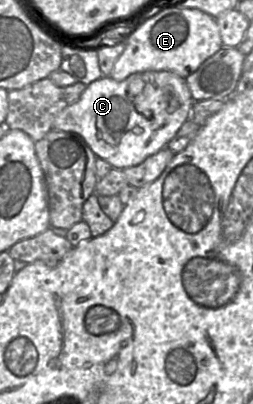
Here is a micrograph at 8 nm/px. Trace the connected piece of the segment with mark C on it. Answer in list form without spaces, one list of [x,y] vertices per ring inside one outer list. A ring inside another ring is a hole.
[[[171,71],[133,73],[123,81],[102,76],[87,85],[77,101],[56,115],[52,130],[79,134],[97,157],[110,163],[113,168],[123,170],[142,163],[147,157],[167,147],[181,126],[191,118],[193,104],[186,79]]]

